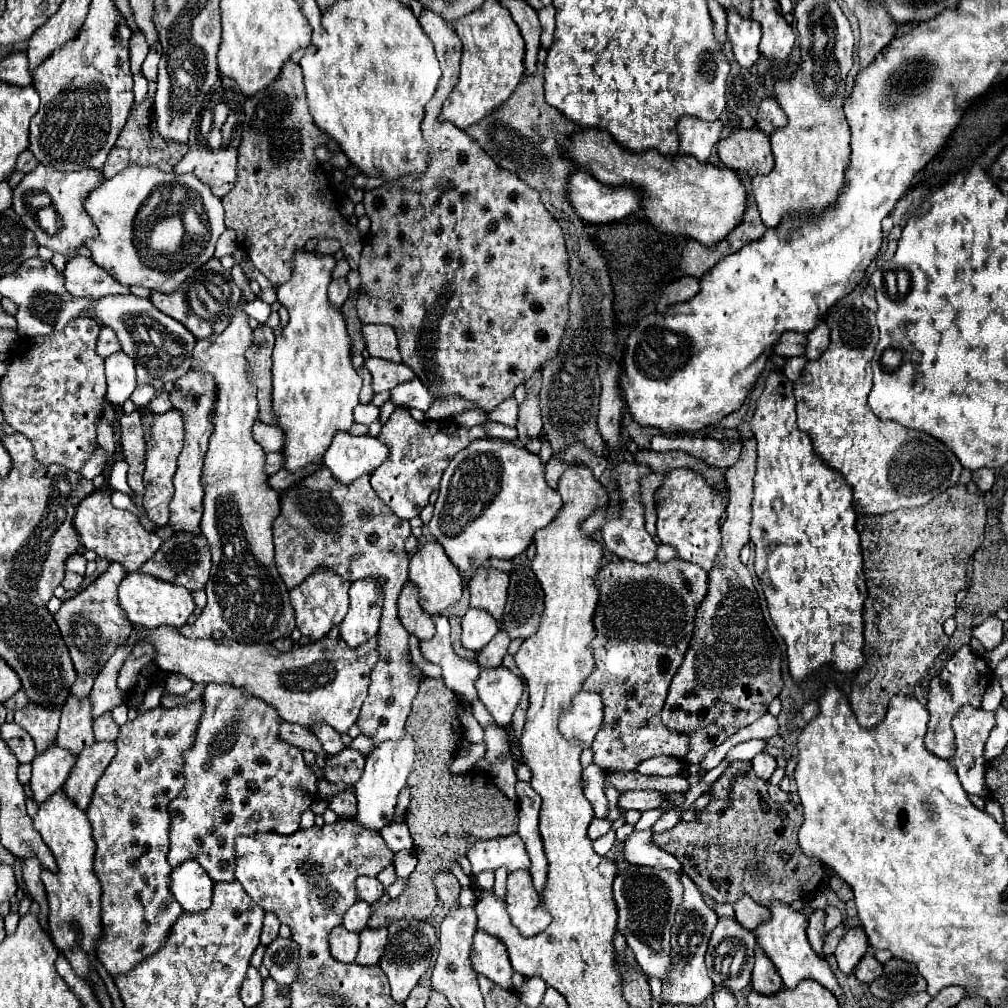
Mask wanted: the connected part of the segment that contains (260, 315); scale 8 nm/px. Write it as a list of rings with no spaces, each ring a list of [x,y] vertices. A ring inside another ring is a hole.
[[[260,297],[258,299],[254,299],[250,305],[246,305],[246,313],[252,317],[252,319],[256,319],[258,323],[266,323],[268,321],[268,315],[270,315],[270,305],[268,303],[264,303]]]

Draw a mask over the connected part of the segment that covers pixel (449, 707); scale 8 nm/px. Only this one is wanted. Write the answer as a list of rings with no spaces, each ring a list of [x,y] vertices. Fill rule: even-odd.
[[[426,679],[420,685],[418,697],[414,699],[408,729],[414,731],[416,739],[416,761],[408,777],[410,805],[406,811],[406,825],[414,837],[414,849],[418,865],[410,875],[410,885],[404,893],[386,905],[376,905],[368,927],[388,927],[398,919],[428,919],[436,907],[436,889],[432,885],[434,873],[450,869],[458,857],[466,855],[466,849],[476,839],[494,839],[516,833],[516,801],[508,799],[496,789],[490,775],[480,775],[480,783],[454,783],[450,775],[450,763],[454,761],[456,749],[464,739],[464,729],[456,715],[460,703],[458,697],[438,679]]]

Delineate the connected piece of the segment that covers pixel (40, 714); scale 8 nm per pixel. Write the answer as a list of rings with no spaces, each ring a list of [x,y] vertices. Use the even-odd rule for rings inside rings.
[[[28,703],[26,707],[14,713],[14,723],[30,733],[38,753],[54,743],[58,721],[60,721],[58,709],[46,709],[42,705],[38,707],[34,703]]]

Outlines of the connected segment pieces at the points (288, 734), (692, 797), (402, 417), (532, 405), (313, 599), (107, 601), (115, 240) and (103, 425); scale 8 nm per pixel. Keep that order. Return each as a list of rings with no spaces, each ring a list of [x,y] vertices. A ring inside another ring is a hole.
[[[282,721],[282,725],[280,725],[280,737],[282,737],[284,741],[288,741],[290,745],[296,745],[298,749],[308,749],[308,751],[312,751],[316,757],[322,757],[324,761],[330,759],[330,753],[326,753],[326,751],[322,749],[322,745],[318,743],[318,737],[314,737],[314,733],[310,733],[310,729],[304,729],[304,727],[300,727],[300,725]]]
[[[700,783],[691,786],[691,788],[689,789],[689,791],[685,794],[685,801],[681,807],[682,810],[689,810],[694,802],[696,801],[696,799],[702,794],[702,793],[706,793],[709,792],[711,789],[711,786],[704,786]]]
[[[398,407],[390,419],[382,425],[378,439],[390,447],[390,457],[380,465],[380,469],[372,475],[370,483],[378,497],[402,519],[412,519],[420,515],[420,511],[428,505],[428,497],[434,489],[438,489],[442,473],[446,471],[452,457],[462,451],[470,441],[486,437],[482,425],[472,429],[464,429],[452,421],[414,421],[412,415]]]
[[[534,387],[526,389],[526,397],[520,403],[516,429],[518,429],[518,439],[522,443],[526,443],[530,437],[542,435],[542,417],[540,417],[540,407],[538,407],[538,393]]]
[[[316,569],[314,575],[306,577],[306,581],[302,581],[298,587],[290,591],[290,601],[296,611],[296,625],[302,631],[302,635],[310,637],[310,641],[318,641],[334,625],[342,623],[350,603],[348,587],[350,587],[350,581],[342,581],[336,573],[330,573],[328,569]]]
[[[110,563],[106,573],[102,573],[90,587],[80,591],[76,597],[64,601],[54,615],[54,621],[58,623],[58,629],[78,673],[86,673],[96,667],[100,653],[108,641],[122,641],[130,635],[132,625],[126,619],[126,613],[122,613],[122,607],[118,605],[118,585],[124,577],[126,571],[120,565]]]
[[[132,165],[122,173],[118,173],[116,177],[104,179],[100,187],[96,187],[86,195],[84,209],[88,211],[94,225],[98,227],[98,237],[86,241],[84,245],[92,253],[92,259],[96,261],[96,265],[100,265],[110,275],[114,275],[122,285],[128,285],[128,287],[142,285],[158,293],[172,293],[188,275],[194,273],[194,269],[204,265],[208,259],[212,259],[216,241],[224,233],[222,203],[218,197],[210,193],[208,185],[198,181],[194,175],[162,173],[154,167]],[[180,213],[184,221],[184,243],[186,243],[184,251],[180,253],[152,251],[148,247],[148,237],[152,227],[158,221],[172,215],[180,215]],[[190,239],[192,241],[196,239],[196,255],[194,255],[194,249],[188,247]],[[128,249],[130,249],[130,267],[128,267]],[[148,265],[150,269],[156,269],[156,271],[148,271]]]
[[[104,417],[98,419],[98,445],[102,449],[106,449],[108,457],[112,457],[116,453],[116,449],[118,449],[118,443],[116,443],[116,437],[114,437],[114,429],[108,423],[108,419],[104,419]]]

